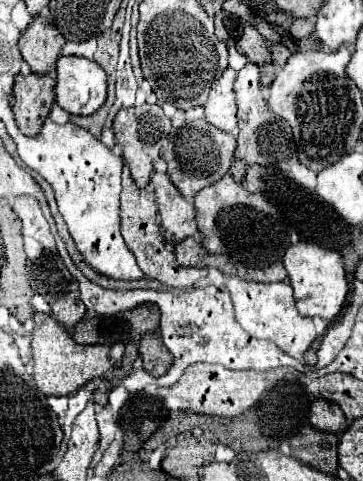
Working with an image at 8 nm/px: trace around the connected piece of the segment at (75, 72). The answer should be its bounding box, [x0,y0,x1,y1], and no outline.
[57,56,107,116]

